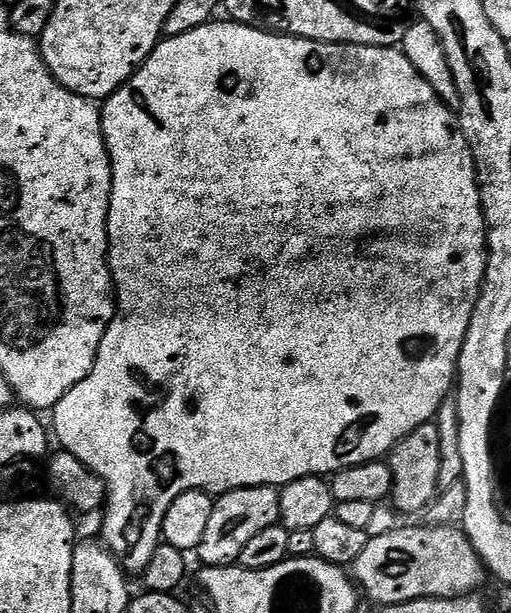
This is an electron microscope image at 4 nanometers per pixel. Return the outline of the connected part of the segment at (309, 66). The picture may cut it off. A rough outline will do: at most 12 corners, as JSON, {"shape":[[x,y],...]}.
{"shape":[[211,21],[102,107],[54,431],[180,493],[389,456],[486,272],[393,47]]}

